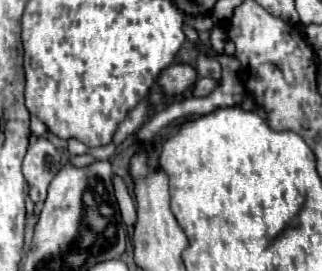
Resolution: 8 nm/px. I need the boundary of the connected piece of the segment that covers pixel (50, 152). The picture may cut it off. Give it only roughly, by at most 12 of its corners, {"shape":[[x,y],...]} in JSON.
{"shape":[[46,137],[28,147],[24,177],[34,203],[46,199],[60,153]]}

